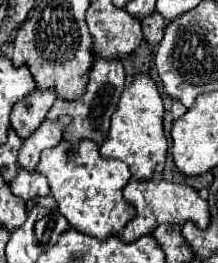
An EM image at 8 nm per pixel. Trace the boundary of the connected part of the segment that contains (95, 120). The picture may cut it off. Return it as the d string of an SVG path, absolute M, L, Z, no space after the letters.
M94 55L94 63L90 69L90 79L88 79L84 95L80 99L74 99L74 101L66 101L66 99L58 97L48 113L48 119L56 119L60 115L70 115L72 123L66 127L64 139L68 139L72 143L78 143L80 139L92 139L94 143L102 143L108 135L110 117L116 111L122 89L124 89L122 61L120 59L100 59L98 55Z

